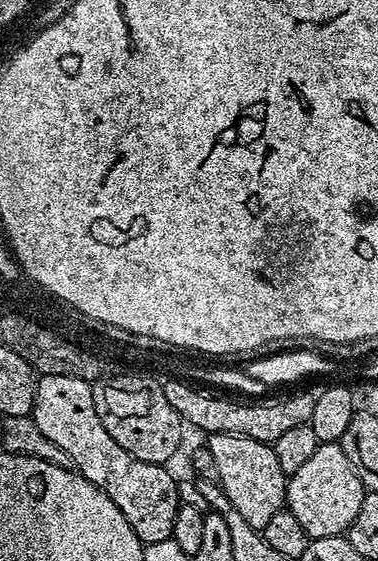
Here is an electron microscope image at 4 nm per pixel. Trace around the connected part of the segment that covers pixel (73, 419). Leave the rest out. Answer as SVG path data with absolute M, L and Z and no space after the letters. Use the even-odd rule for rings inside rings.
M73 375L40 376L35 383L33 416L37 427L41 427L41 435L46 435L54 445L61 447L61 451L65 451L65 455L69 455L76 473L89 479L93 487L105 491L105 495L117 503L121 515L129 519L129 527L133 527L139 541L144 545L170 541L173 519L177 519L181 504L174 475L167 465L145 463L129 455L129 451L125 451L125 447L105 431L97 416L91 387L92 382Z

